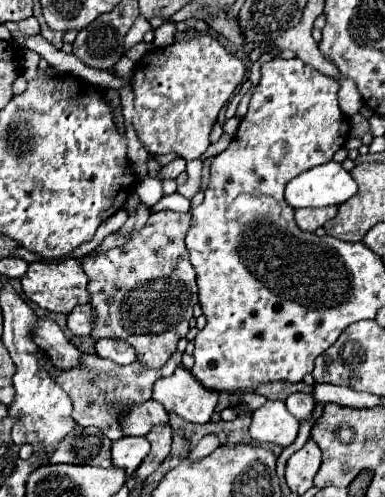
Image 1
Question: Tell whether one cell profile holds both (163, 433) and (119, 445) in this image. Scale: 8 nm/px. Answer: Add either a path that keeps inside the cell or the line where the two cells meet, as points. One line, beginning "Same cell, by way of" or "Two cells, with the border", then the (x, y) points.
Two cells, with the border (134, 476), (137, 468), (139, 468), (145, 456), (150, 452), (150, 442), (146, 436)

